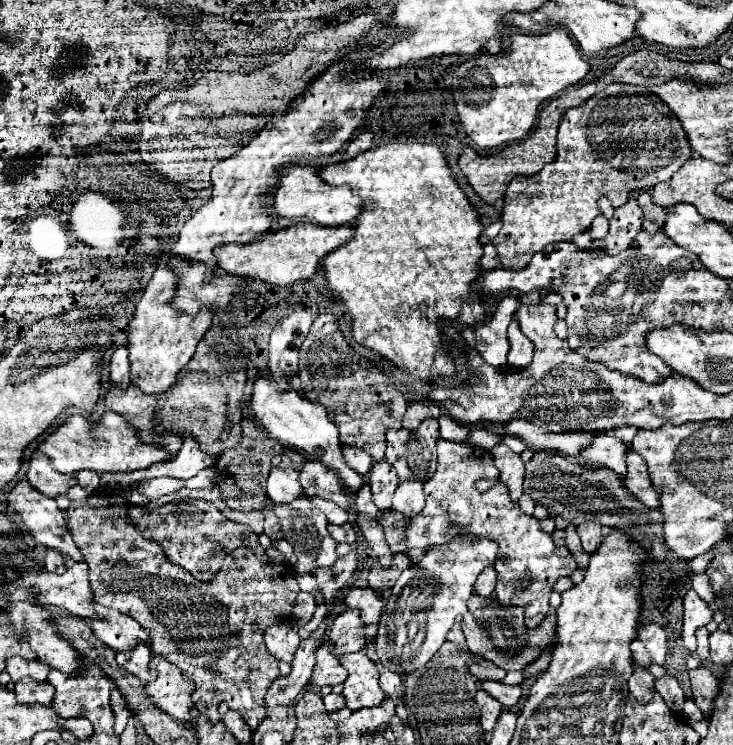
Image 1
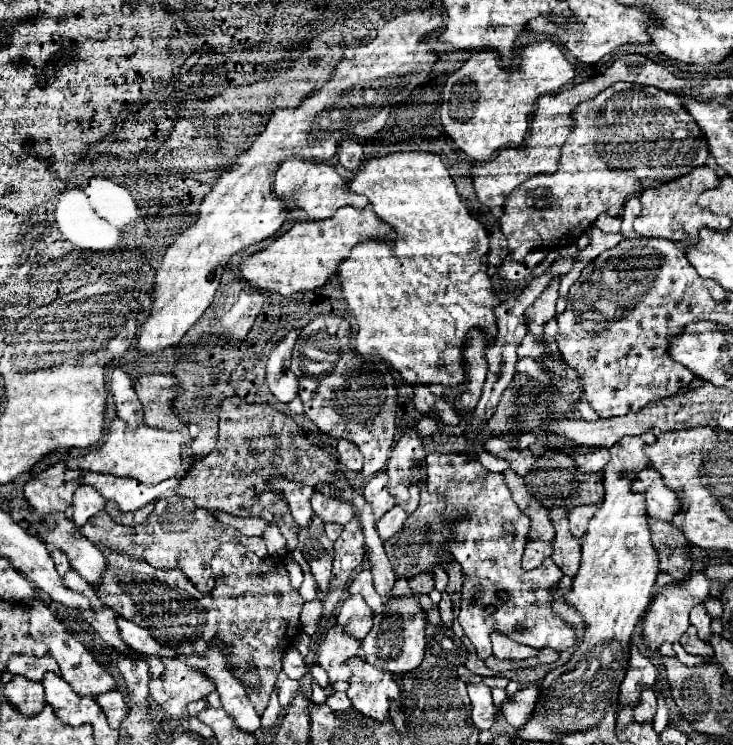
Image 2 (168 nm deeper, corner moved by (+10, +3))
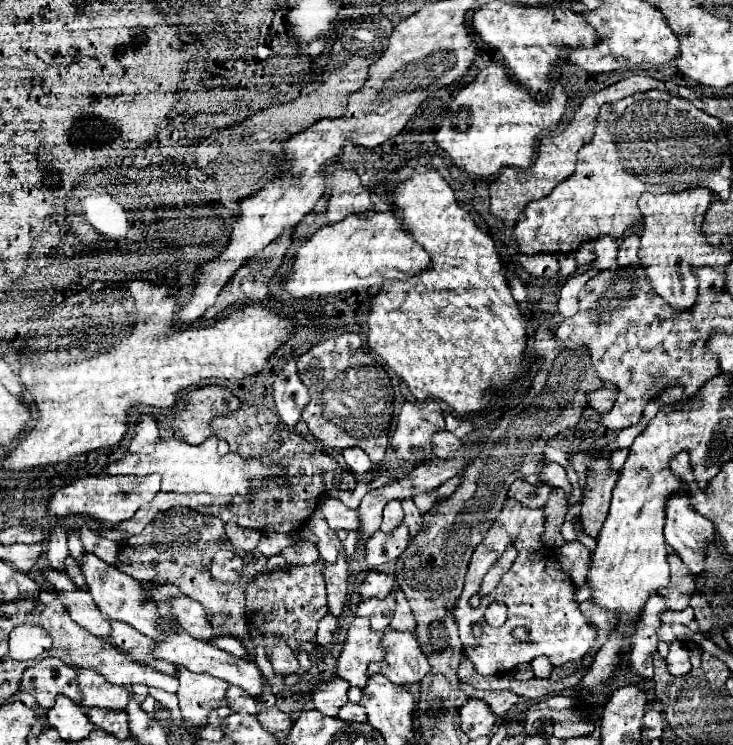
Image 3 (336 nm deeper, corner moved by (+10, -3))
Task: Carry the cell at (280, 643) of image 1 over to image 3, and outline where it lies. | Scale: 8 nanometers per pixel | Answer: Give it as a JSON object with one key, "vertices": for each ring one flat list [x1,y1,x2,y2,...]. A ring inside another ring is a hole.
{"vertices":[[330,677,330,679,320,679,316,683,312,683,312,703,314,709,318,709,320,713,328,715,328,717,336,717,338,709,348,701,346,699,346,691,348,691,348,683,340,677]]}

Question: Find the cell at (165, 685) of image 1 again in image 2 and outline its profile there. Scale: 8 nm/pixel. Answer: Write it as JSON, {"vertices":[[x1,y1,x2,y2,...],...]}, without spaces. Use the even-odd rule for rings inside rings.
{"vertices":[[162,659,166,671,164,679,150,681,150,695,152,699,172,717,186,719,188,717,188,703,208,697,216,691,216,685,198,669,188,667,178,659]]}

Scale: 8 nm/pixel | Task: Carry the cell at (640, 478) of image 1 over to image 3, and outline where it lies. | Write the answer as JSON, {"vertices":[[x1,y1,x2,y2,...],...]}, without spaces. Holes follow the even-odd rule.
{"vertices":[[672,493,666,499,666,523,664,523,664,537,668,545,682,557,684,563,690,563,688,569,694,575,702,573,702,555,704,543,714,541,714,533,710,527,710,520,698,515,686,495]]}

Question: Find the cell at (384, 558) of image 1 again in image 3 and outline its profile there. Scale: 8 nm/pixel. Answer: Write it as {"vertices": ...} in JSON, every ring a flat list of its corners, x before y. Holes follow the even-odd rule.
{"vertices":[[394,587,394,589,392,589,392,595,394,595,394,599,396,599,396,609,394,609,394,617,392,617,390,627,392,627,392,629,406,629,406,631,412,631,412,633,414,633,416,621,414,621,414,617,412,617,410,607,408,607,406,595,402,593,400,587]]}

